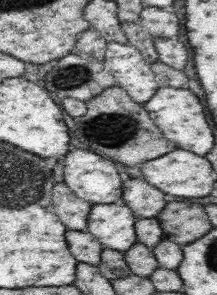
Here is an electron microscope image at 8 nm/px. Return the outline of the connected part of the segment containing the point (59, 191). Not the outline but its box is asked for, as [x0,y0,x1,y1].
[52,182,92,231]

